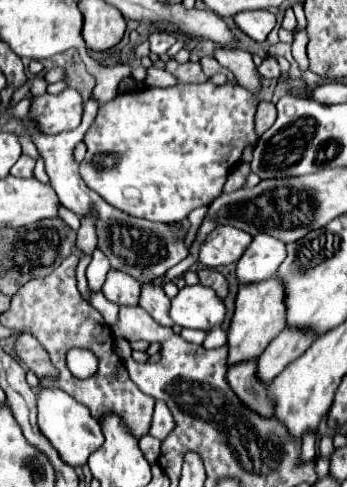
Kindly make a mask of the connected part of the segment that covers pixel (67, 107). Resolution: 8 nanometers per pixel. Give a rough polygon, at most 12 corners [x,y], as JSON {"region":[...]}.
{"region":[[74,88],[32,100],[30,120],[42,134],[74,130],[82,96]]}

